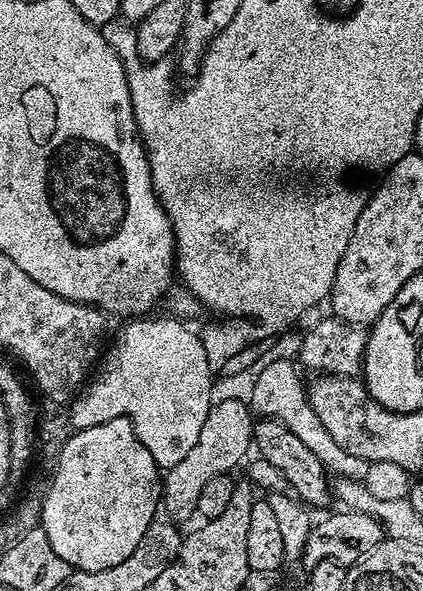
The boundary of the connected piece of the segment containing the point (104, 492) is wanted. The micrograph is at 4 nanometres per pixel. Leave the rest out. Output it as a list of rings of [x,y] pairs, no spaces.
[[[110,419],[96,427],[75,430],[66,447],[62,447],[54,472],[56,474],[48,481],[48,494],[44,497],[40,516],[40,524],[54,551],[58,551],[73,570],[82,573],[106,571],[130,559],[130,555],[134,555],[134,547],[142,543],[146,527],[157,520],[162,505],[162,470],[139,441],[130,419]]]

